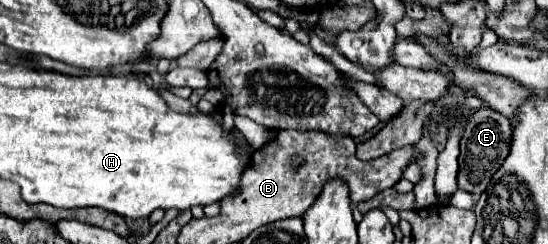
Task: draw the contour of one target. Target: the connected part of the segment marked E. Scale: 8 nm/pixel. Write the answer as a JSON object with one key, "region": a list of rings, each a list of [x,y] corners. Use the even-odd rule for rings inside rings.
{"region":[[[481,108],[475,110],[473,116],[469,118],[463,138],[461,138],[461,154],[459,154],[459,188],[473,192],[473,194],[481,194],[485,192],[487,184],[491,182],[493,174],[501,168],[503,160],[509,154],[509,144],[511,144],[511,124],[509,120],[491,110],[491,108]]]}

